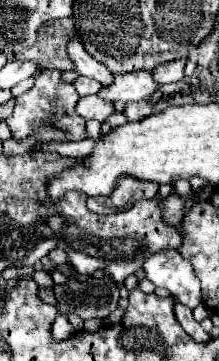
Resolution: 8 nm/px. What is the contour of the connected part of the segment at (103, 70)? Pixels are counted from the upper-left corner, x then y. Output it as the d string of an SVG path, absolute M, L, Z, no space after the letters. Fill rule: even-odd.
M68 38L68 58L74 62L74 72L82 74L82 76L88 76L88 78L94 78L98 80L102 86L108 86L112 82L112 74L108 72L108 68L104 64L100 64L98 60L94 60L86 50L84 46L80 44L80 40L76 38Z

